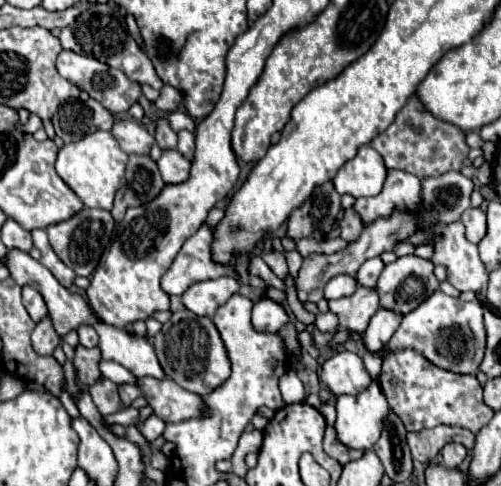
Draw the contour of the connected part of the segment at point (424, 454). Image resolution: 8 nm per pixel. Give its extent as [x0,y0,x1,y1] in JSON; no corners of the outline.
[408,425,476,463]

